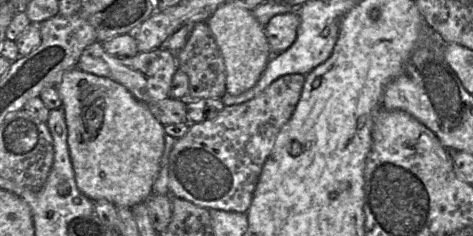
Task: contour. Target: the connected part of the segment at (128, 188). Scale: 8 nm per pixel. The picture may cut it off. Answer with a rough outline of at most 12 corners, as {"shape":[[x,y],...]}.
{"shape":[[73,68],[75,181],[116,207],[152,194],[164,126],[123,85]]}

